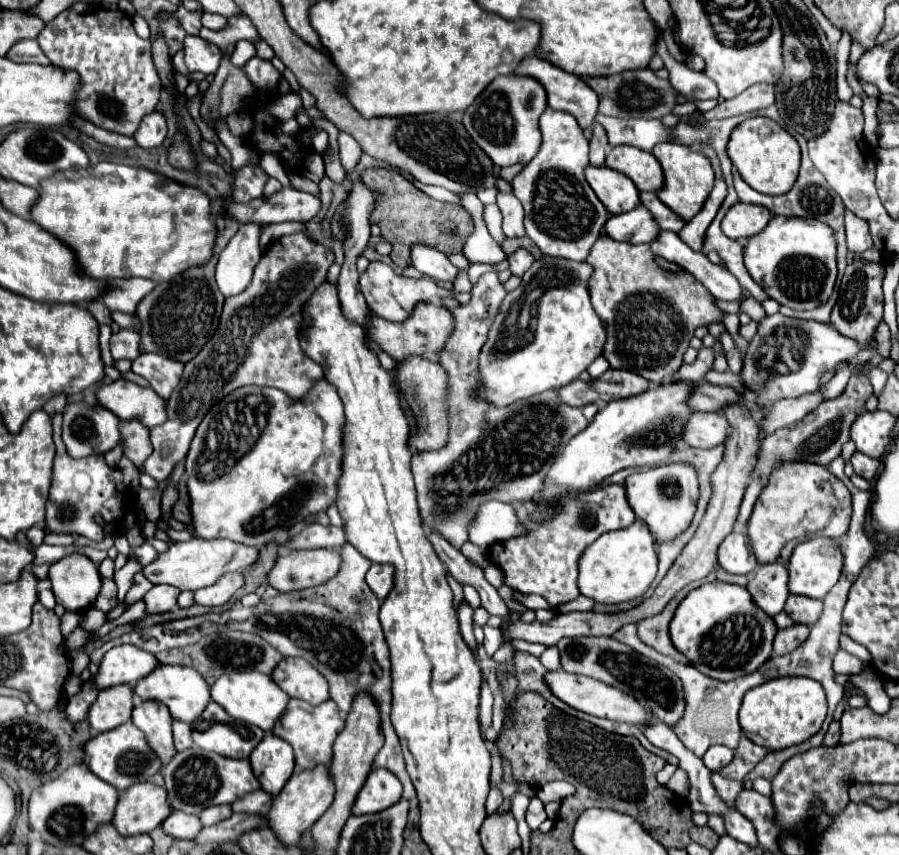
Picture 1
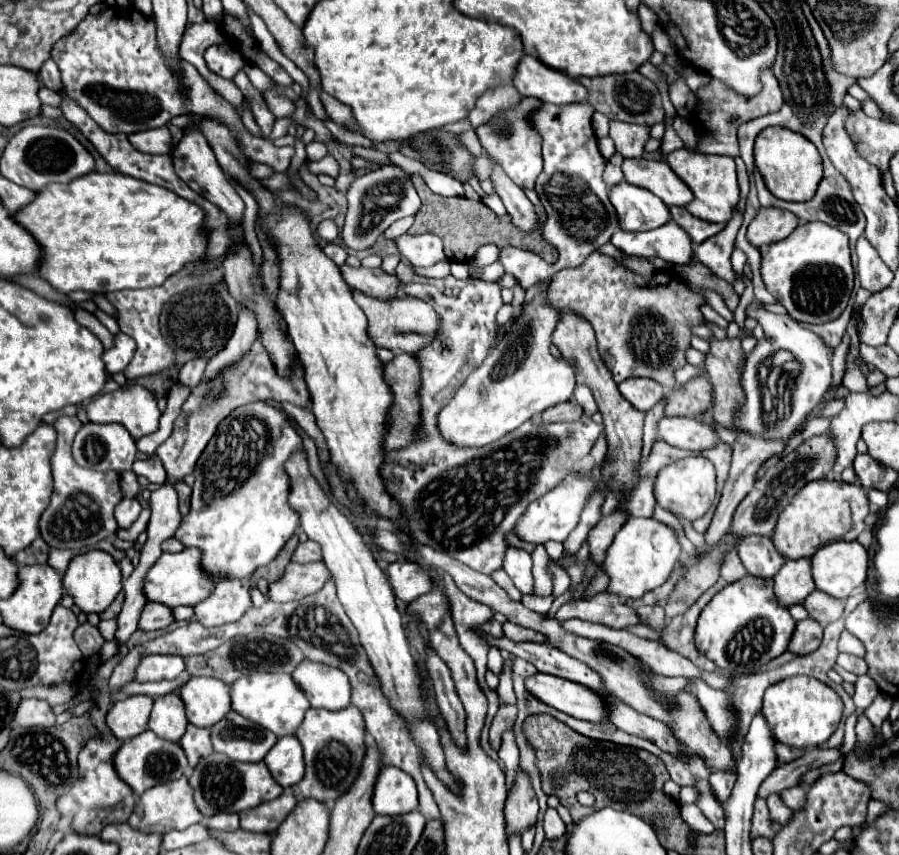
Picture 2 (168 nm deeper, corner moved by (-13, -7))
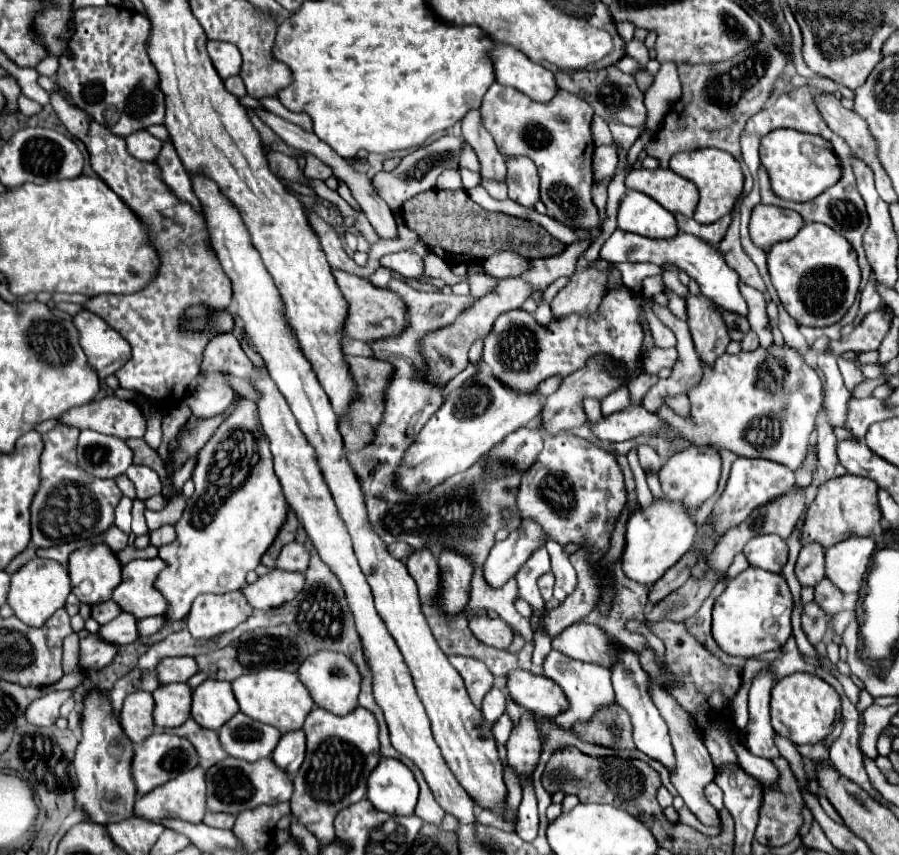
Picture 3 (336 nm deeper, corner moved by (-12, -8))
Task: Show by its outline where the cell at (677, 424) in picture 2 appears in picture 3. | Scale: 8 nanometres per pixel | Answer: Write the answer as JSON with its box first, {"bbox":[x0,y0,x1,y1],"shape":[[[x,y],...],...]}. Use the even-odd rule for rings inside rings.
{"bbox":[591,404,665,442],"shape":[[[631,404],[621,412],[603,416],[601,420],[593,422],[591,434],[601,442],[623,442],[637,436],[659,434],[661,428],[665,428],[665,424],[655,414],[643,410],[639,404]]]}

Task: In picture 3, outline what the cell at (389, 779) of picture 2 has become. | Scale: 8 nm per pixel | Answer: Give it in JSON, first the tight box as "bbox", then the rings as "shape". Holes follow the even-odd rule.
{"bbox":[367,758,419,816],"shape":[[[381,758],[379,766],[371,772],[367,798],[377,810],[409,816],[415,810],[417,794],[419,786],[413,772],[395,758]]]}

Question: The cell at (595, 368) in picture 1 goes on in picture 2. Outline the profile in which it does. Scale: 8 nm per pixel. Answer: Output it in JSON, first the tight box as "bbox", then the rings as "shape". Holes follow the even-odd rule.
{"bbox":[574,384,598,415],"shape":[[[577,384],[574,390],[576,402],[586,411],[586,415],[594,415],[598,411],[598,405],[594,401],[594,396],[589,387]]]}

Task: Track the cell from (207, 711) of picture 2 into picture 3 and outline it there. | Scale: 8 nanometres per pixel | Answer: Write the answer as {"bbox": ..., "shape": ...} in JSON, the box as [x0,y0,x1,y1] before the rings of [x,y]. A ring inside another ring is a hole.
{"bbox":[191,680,239,730],"shape":[[[205,680],[193,690],[191,718],[205,728],[219,730],[229,718],[239,712],[231,684],[221,680]]]}

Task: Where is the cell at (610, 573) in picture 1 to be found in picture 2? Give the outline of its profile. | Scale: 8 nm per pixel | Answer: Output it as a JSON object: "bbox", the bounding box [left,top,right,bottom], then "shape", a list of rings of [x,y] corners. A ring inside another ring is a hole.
{"bbox":[602,519,682,599],"shape":[[[628,519],[616,533],[602,563],[602,571],[608,575],[606,591],[628,599],[640,599],[644,593],[666,583],[680,559],[680,553],[682,549],[674,537],[674,531],[664,523],[656,519]]]}

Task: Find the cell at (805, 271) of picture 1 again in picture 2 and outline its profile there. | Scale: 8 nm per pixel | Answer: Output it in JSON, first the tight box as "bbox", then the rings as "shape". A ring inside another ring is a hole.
{"bbox":[760,223,854,323],"shape":[[[826,223],[798,225],[788,239],[762,249],[760,273],[768,291],[786,307],[792,319],[800,323],[828,323],[846,309],[854,287],[848,237]]]}

